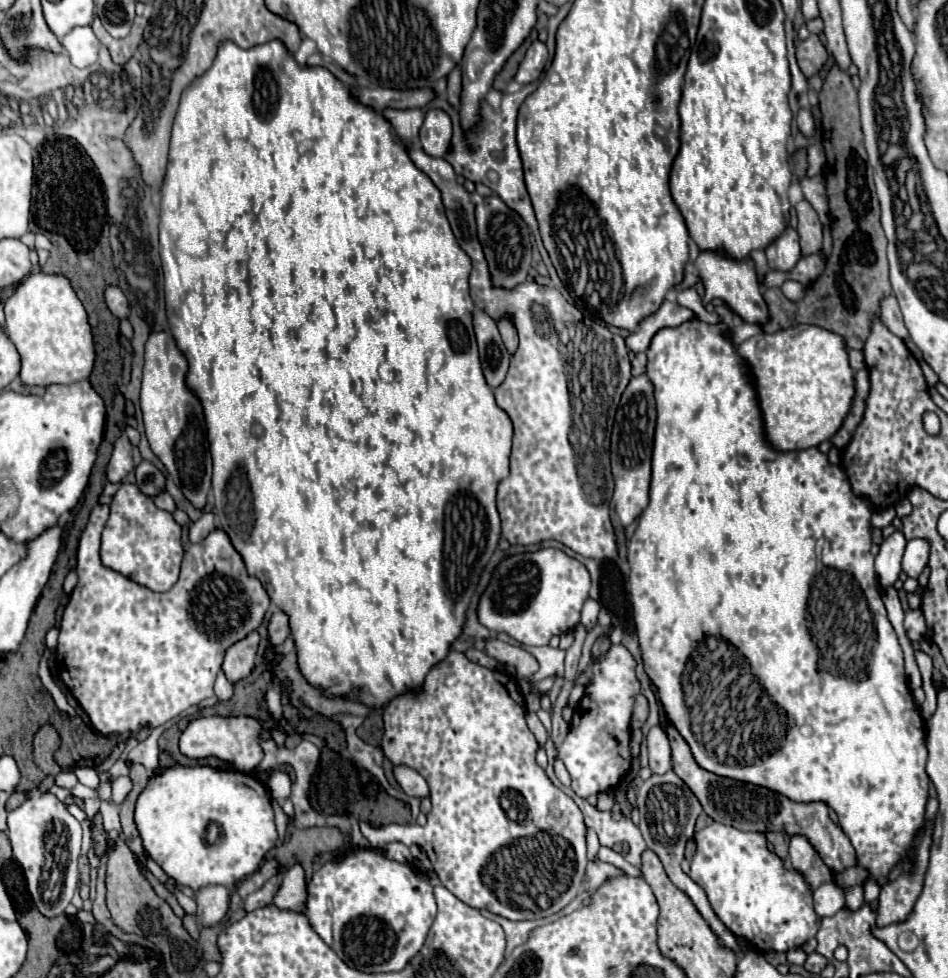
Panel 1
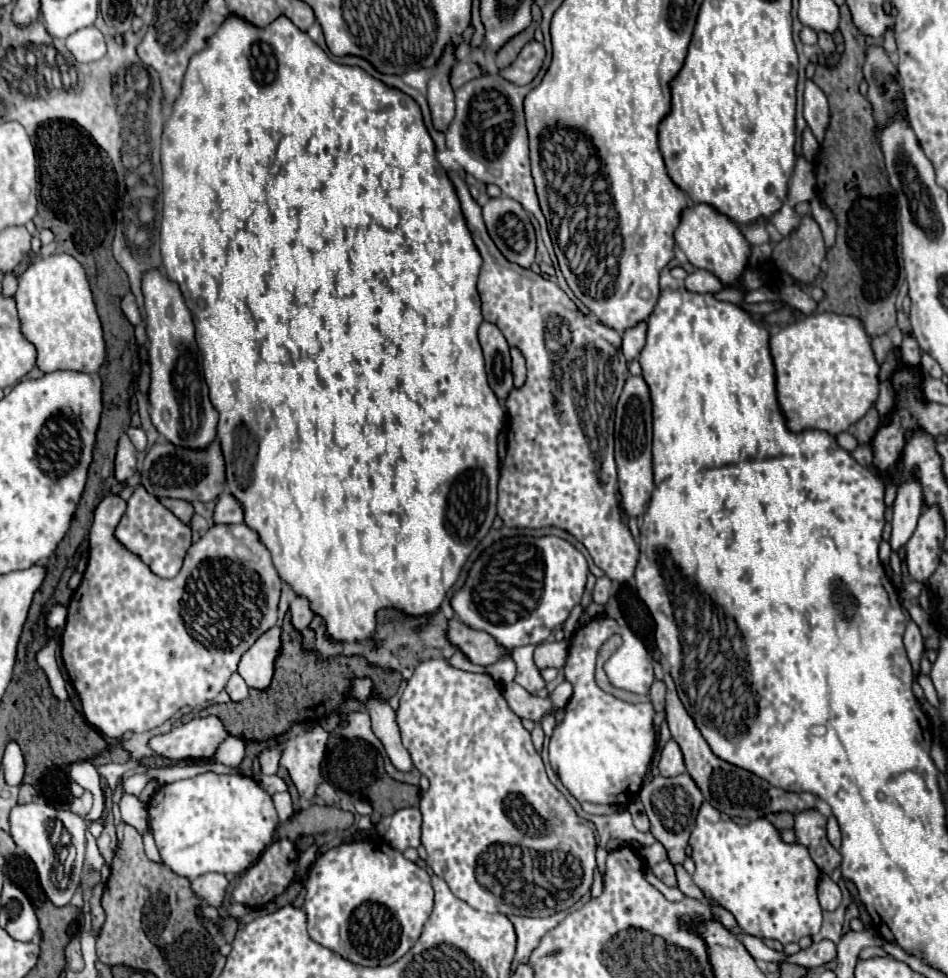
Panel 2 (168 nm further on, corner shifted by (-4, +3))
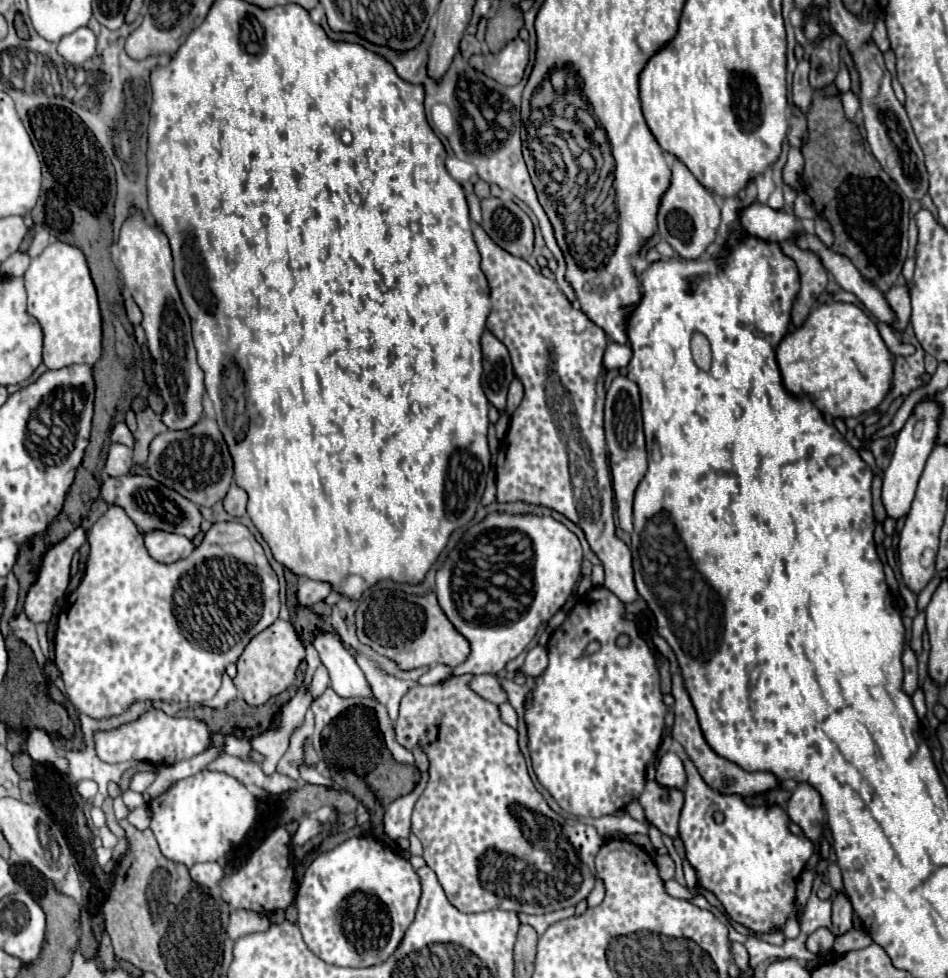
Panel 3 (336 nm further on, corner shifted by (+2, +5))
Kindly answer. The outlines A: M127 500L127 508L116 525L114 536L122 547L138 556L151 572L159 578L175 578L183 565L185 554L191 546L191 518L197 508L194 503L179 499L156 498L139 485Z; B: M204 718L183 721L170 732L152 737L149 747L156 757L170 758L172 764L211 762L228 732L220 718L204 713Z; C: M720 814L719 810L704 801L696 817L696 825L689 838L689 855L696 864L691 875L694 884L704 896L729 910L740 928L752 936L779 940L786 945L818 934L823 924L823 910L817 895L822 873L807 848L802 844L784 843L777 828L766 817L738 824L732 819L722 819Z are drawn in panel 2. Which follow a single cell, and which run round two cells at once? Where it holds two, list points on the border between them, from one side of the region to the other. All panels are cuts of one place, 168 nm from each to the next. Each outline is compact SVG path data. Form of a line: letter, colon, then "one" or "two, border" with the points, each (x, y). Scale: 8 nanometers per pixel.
A: two, border (159, 498), (177, 517), (188, 524)
B: one
C: one

